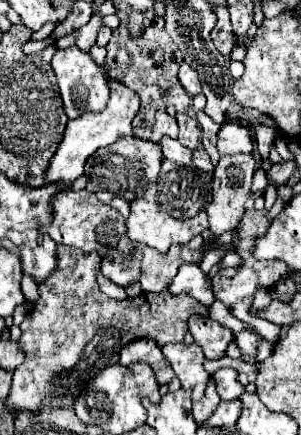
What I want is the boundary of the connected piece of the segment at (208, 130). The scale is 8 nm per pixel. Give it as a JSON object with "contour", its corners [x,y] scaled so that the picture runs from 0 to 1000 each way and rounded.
{"contour":[[[661,253],[661,257],[648,262],[648,271],[654,271],[661,294],[668,294],[674,340],[694,349],[701,368],[721,377],[721,372],[728,372],[728,349],[721,349],[721,340],[714,340],[714,326],[721,326],[721,303],[728,303],[734,290],[721,290],[721,280],[708,280],[708,276],[681,262],[681,253]]]}

